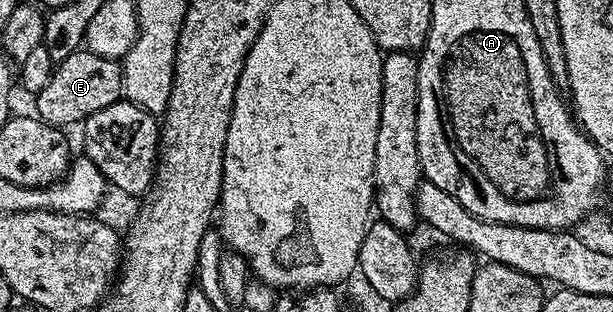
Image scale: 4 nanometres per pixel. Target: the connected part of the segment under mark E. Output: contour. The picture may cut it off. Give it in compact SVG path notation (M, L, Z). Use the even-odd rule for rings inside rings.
M87 49L70 53L66 61L53 66L50 81L46 81L41 91L35 92L35 114L51 127L64 129L67 123L80 125L94 113L115 108L112 106L121 102L124 93L121 68L117 60L100 57Z

